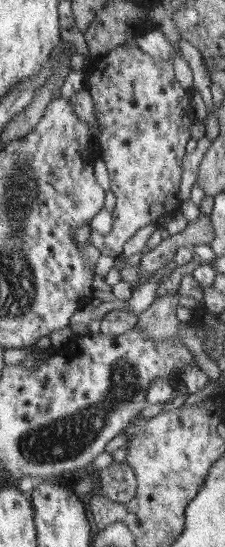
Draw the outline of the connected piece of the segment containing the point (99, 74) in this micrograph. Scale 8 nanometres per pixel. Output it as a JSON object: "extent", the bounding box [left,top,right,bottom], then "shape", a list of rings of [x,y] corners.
{"extent":[84,43,198,257],"shape":[[[128,43],[119,44],[110,53],[98,58],[92,58],[84,70],[85,89],[89,91],[96,119],[100,123],[101,158],[106,163],[110,175],[110,186],[116,197],[116,207],[112,211],[114,224],[112,230],[106,235],[92,231],[90,243],[98,247],[104,255],[115,257],[123,253],[124,243],[136,231],[154,224],[159,226],[159,219],[179,214],[182,207],[182,175],[184,175],[184,157],[190,153],[190,139],[194,139],[194,120],[198,115],[190,107],[190,97],[180,81],[174,77],[172,59],[151,56],[149,52],[142,51],[137,45]]]}

